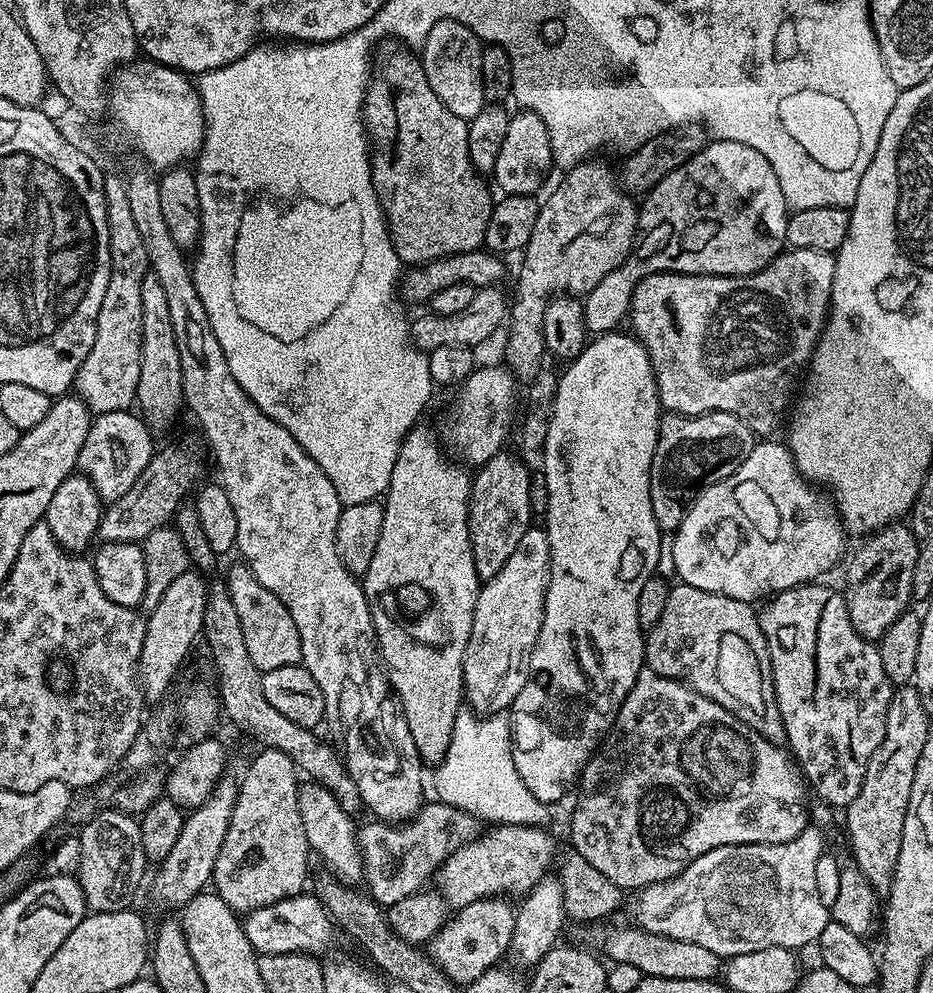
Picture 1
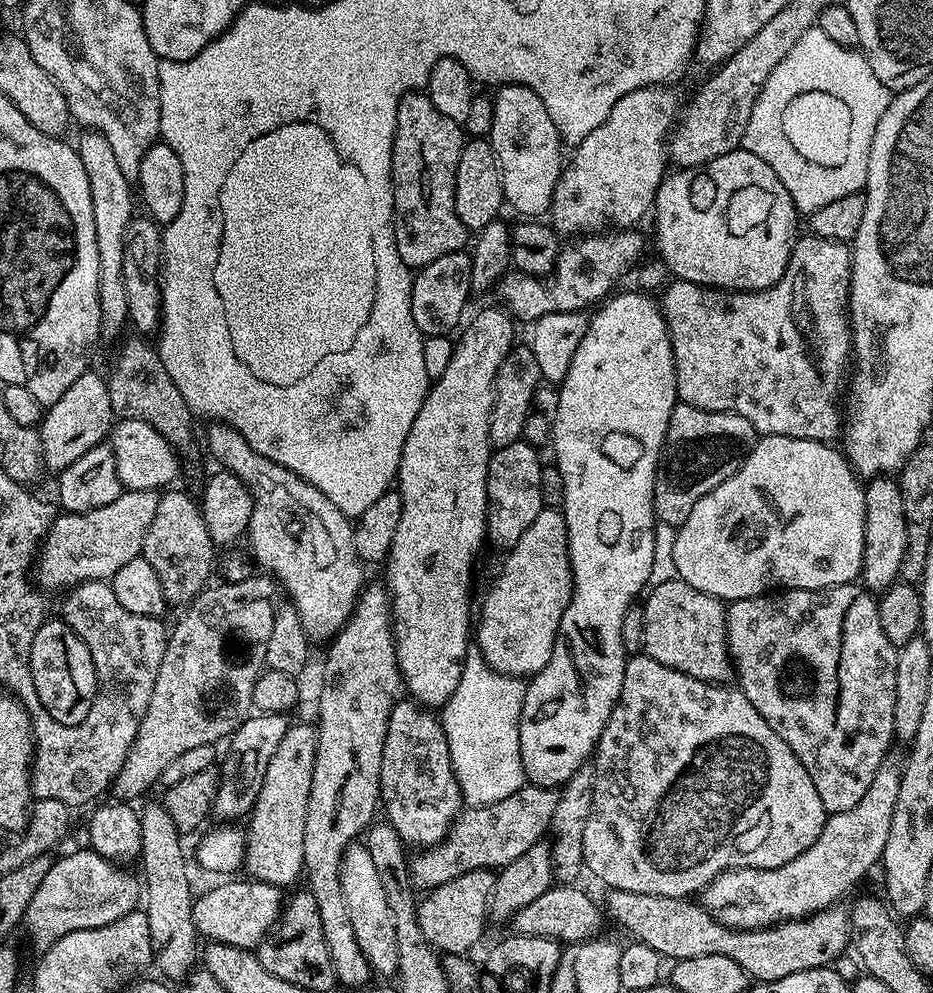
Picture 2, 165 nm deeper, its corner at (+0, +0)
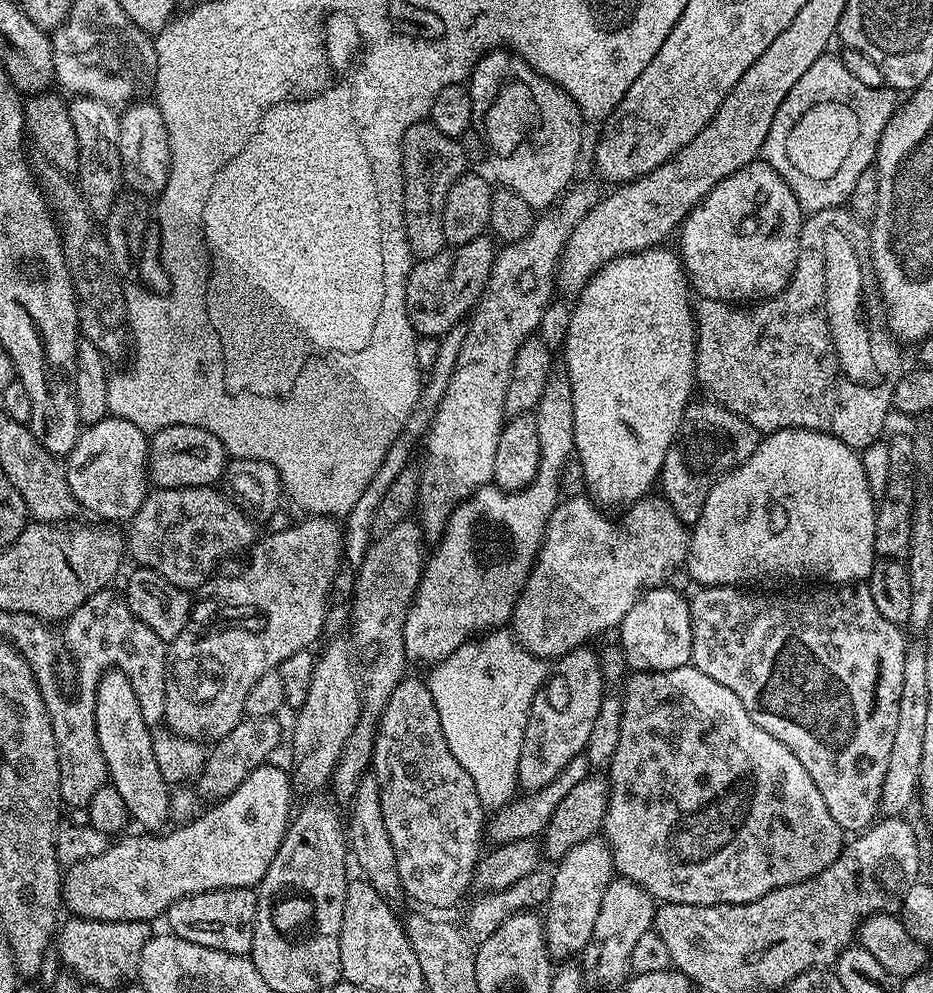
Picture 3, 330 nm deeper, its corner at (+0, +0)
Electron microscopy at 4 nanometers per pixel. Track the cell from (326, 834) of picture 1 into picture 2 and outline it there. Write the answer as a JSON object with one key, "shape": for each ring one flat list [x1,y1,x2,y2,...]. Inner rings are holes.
{"shape":[[353,842,342,854,340,866,342,882,342,902,346,902,346,914,350,914,350,926,354,928,354,938,366,958,369,968,377,977,396,976,398,950,394,938,394,918,386,902,386,892,382,890,382,880,370,859,367,843]]}

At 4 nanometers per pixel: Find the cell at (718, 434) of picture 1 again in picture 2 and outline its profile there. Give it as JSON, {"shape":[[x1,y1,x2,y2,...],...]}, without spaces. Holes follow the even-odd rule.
{"shape":[[677,402,668,423,654,478,652,509,656,511,657,521,679,530,686,518,690,518,690,510,694,510,710,490,739,470,757,439,754,426,738,414,711,412]]}

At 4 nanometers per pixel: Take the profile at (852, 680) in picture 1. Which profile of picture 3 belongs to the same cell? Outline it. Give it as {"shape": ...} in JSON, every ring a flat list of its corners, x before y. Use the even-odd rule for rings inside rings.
{"shape":[[853,582,850,584,841,584,839,586,820,586,817,592,804,592,801,596,772,596,776,594,765,594,760,590,745,590,740,586,730,584,713,584,711,586,700,586,695,590,696,593,690,596,688,605,690,606,690,626,692,627,692,659,690,661,692,667,702,670,702,674,707,674,709,678,714,678,714,682,722,682,722,686,726,686,730,690,734,690,734,694,738,694,738,698,742,702,742,706,746,706,746,714,750,714,750,718,754,718,754,722,758,722,758,726,762,726,762,730,766,730,766,734,774,734,774,738,778,738,778,742,782,742,782,746,786,746,794,754,794,758,798,758,798,762,802,762,802,766,806,769,806,774,810,774,810,778,814,778,814,786,818,786,818,794,822,794,823,800,826,801,826,810,830,810,830,818,834,818,834,822,838,822,838,826,844,829,848,834,859,834,869,827,877,819,880,812,880,799,882,798,882,782,886,782,886,766,890,766,890,749,894,742,894,733,898,727,898,698,902,698,902,670,906,666,906,654,908,648,904,644,904,636,901,625,894,622,886,622,886,618,882,618,882,614,878,614,878,606,874,606,874,598,870,595,867,583]]}

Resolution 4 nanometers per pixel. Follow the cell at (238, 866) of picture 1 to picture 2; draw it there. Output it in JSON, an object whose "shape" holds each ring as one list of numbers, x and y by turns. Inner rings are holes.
{"shape":[[293,723,270,759,257,800,247,817,243,871,253,880,287,889,304,870,302,834,306,830,306,802,310,802,310,778,316,753,316,728]]}

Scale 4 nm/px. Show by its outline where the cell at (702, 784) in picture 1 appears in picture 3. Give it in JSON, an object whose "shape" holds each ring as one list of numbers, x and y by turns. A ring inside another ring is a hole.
{"shape":[[691,663,661,672,632,672,623,688,622,734,618,734,618,750,614,750,614,758,606,769,608,809,602,829,603,839,612,851,612,867,623,879,642,886,653,900,666,904,749,904,770,894,770,890,806,882,822,874,826,866,840,857,846,833,834,818,830,818,830,810,826,810,826,801,822,794,818,794,814,778,806,774,802,762,798,762,798,758,794,758,792,751,782,746,774,734,766,734,766,730,746,714,746,706,742,706,734,690,722,686,722,682,714,682,714,678,702,674,702,670,692,667]]}

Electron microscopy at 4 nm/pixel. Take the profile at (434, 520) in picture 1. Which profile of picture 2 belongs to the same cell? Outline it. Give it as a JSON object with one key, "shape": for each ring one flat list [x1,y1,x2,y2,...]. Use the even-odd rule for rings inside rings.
{"shape":[[500,306,484,308,470,320,467,321,468,329,466,324,455,337,450,366,446,366,442,378,429,387,422,410,418,410,418,418,414,418,410,434,406,434,398,473,402,518,398,518,398,530,394,530,394,542,386,561,386,587,390,597,392,635,396,637,396,664,400,667,400,678,406,692,408,688,407,695,429,710,443,709,450,694,458,690,464,658,470,651,468,640,470,644,470,629,474,624,472,563,480,547,485,547,488,531,486,478,488,457,494,451,488,438,488,427,492,404,496,400,496,375,514,347,512,339,516,336,517,327,513,317]]}

